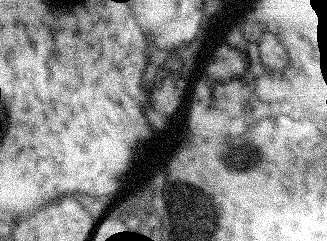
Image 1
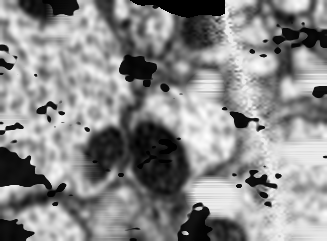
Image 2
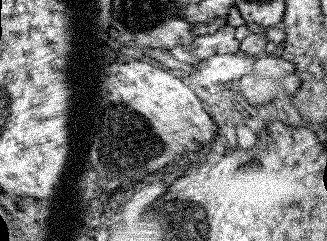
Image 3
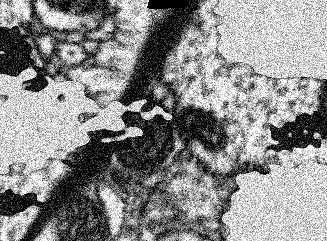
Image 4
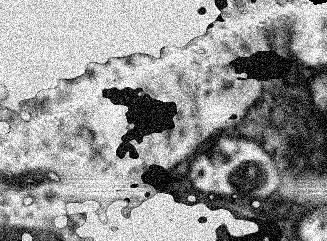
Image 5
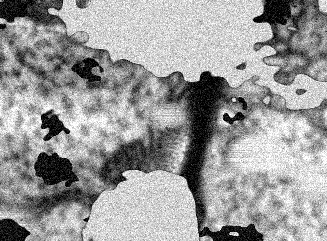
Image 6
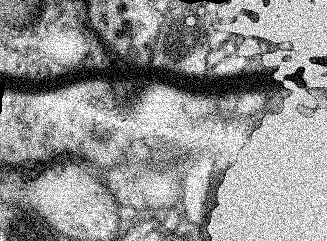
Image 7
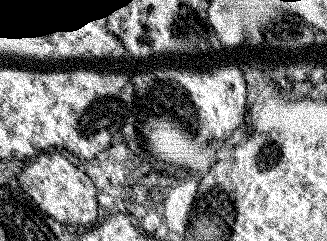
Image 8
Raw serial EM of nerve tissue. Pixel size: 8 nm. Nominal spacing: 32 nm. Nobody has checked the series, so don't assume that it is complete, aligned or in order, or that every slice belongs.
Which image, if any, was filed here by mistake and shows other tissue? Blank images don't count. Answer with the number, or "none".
5

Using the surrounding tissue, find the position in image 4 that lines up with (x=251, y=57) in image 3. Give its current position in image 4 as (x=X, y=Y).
(x=73, y=69)

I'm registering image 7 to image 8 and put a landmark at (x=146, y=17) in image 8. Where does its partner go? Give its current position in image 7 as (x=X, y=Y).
(x=127, y=14)

